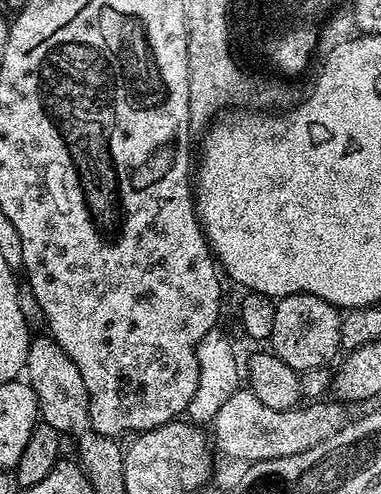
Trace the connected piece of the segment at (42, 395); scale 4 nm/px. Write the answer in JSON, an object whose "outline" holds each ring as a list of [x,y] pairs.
{"outline":[[[51,337],[31,340],[26,357],[26,381],[34,389],[40,406],[40,419],[49,423],[61,436],[78,437],[92,426],[90,421],[90,405],[86,381],[82,381],[82,373],[78,373],[78,365],[66,357],[66,353]]]}

